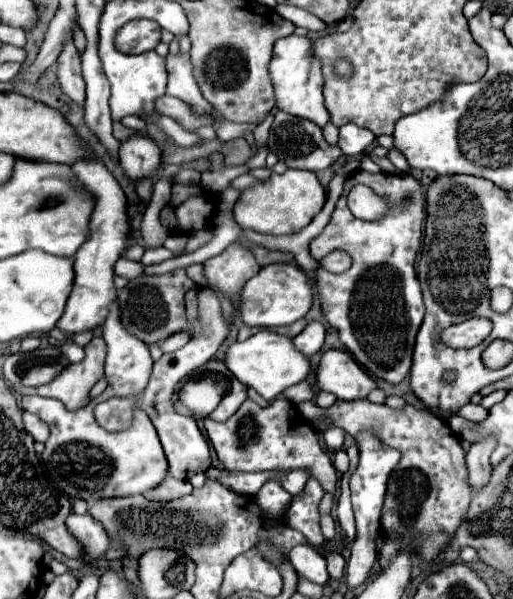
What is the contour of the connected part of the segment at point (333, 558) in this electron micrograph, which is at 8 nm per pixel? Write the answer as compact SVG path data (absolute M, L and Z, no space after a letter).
M318 549L320 553L324 553L324 557L328 559L328 573L330 573L330 577L332 579L338 579L338 577L342 577L342 573L344 573L344 557L340 555L340 553L326 553L326 551L322 551L322 549Z

